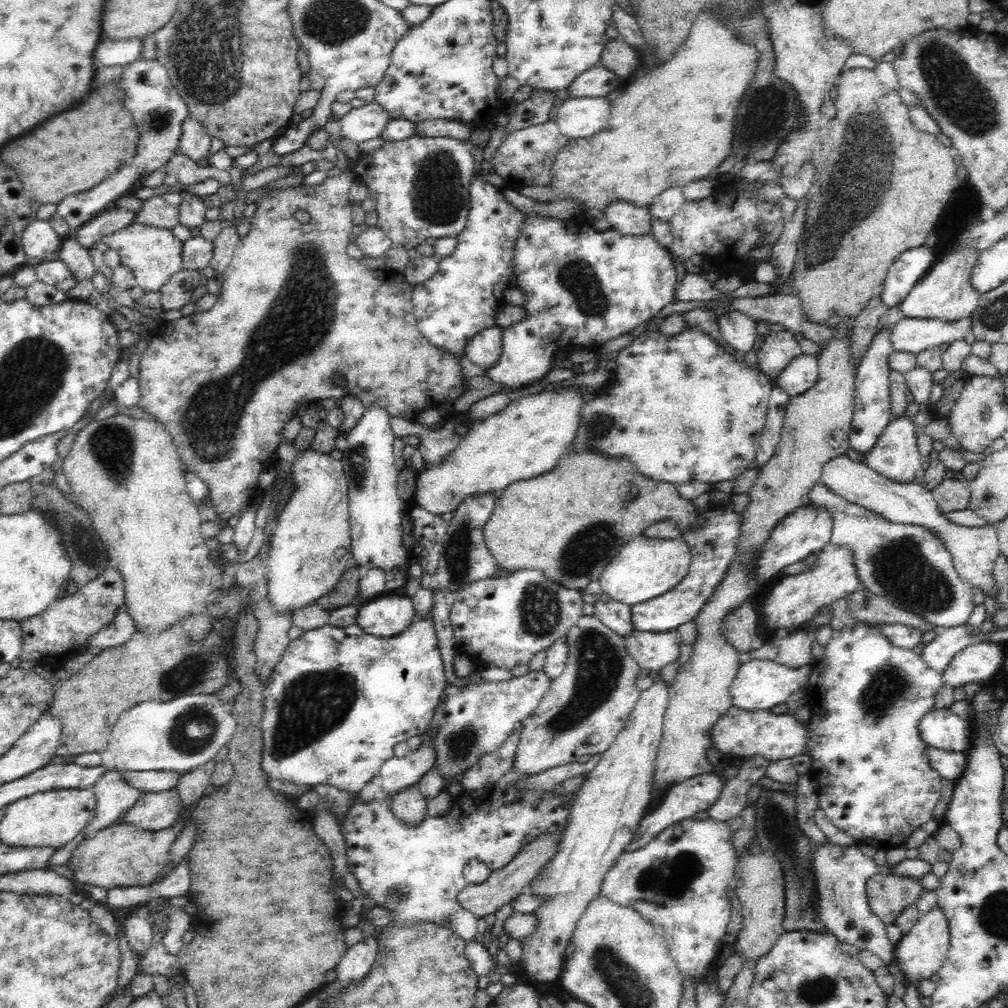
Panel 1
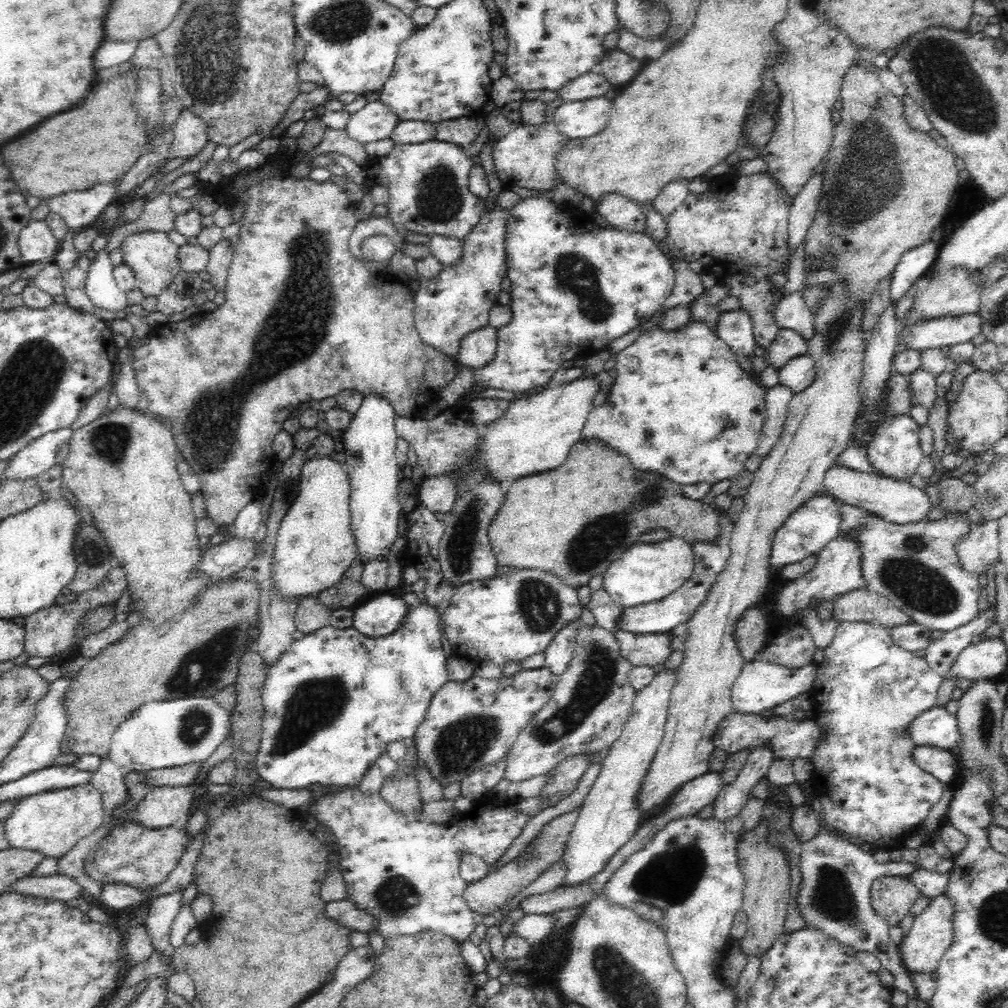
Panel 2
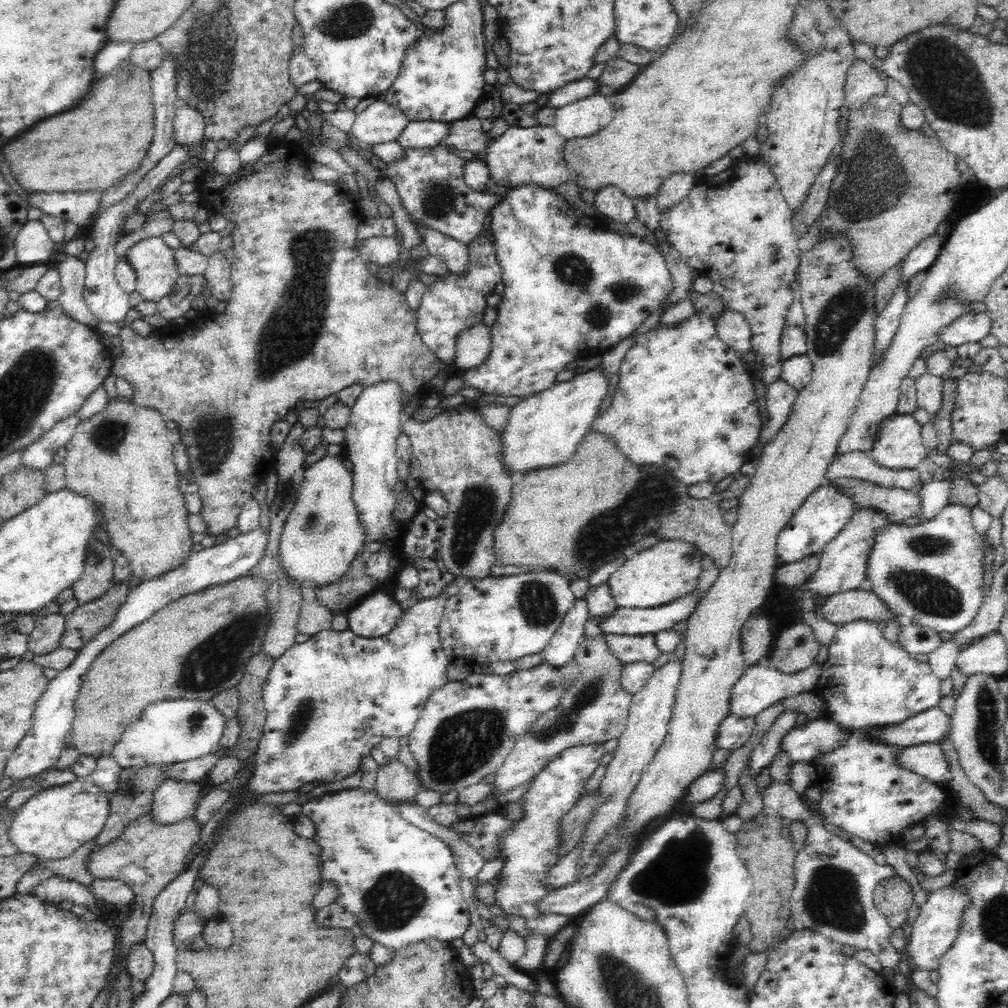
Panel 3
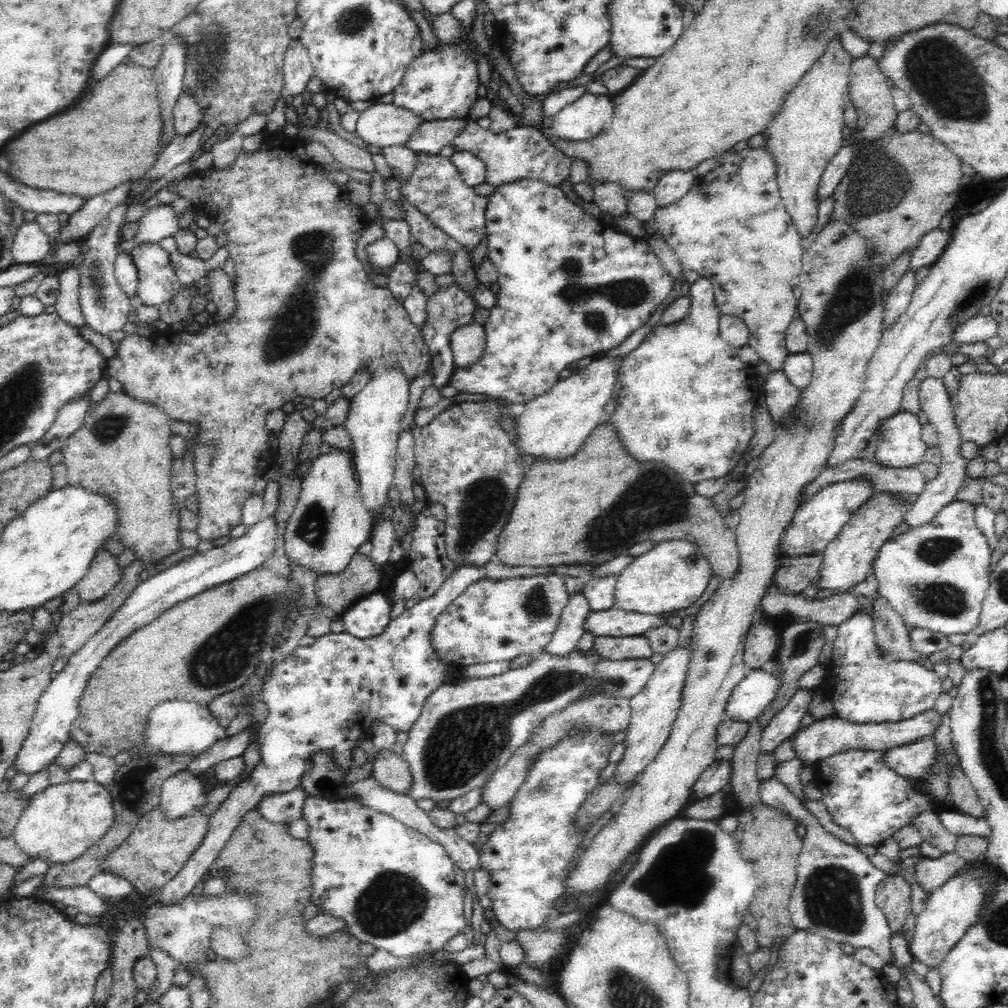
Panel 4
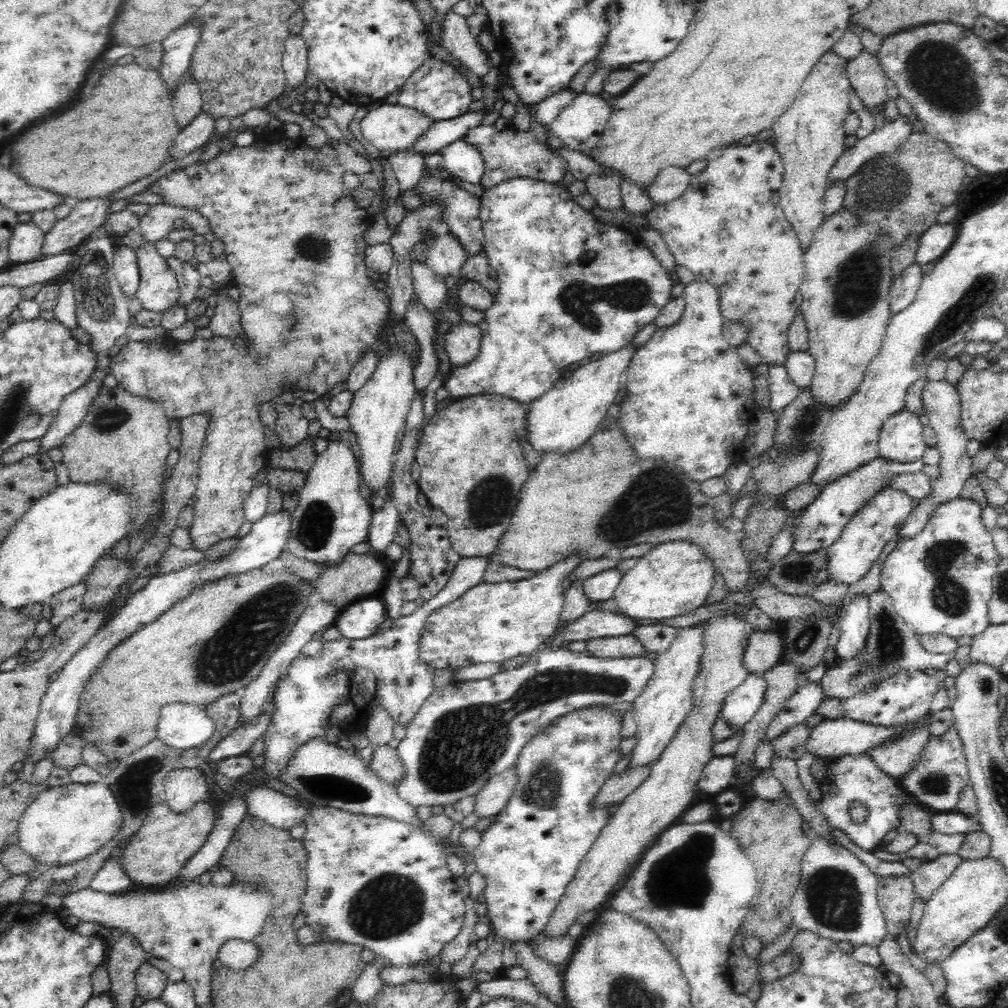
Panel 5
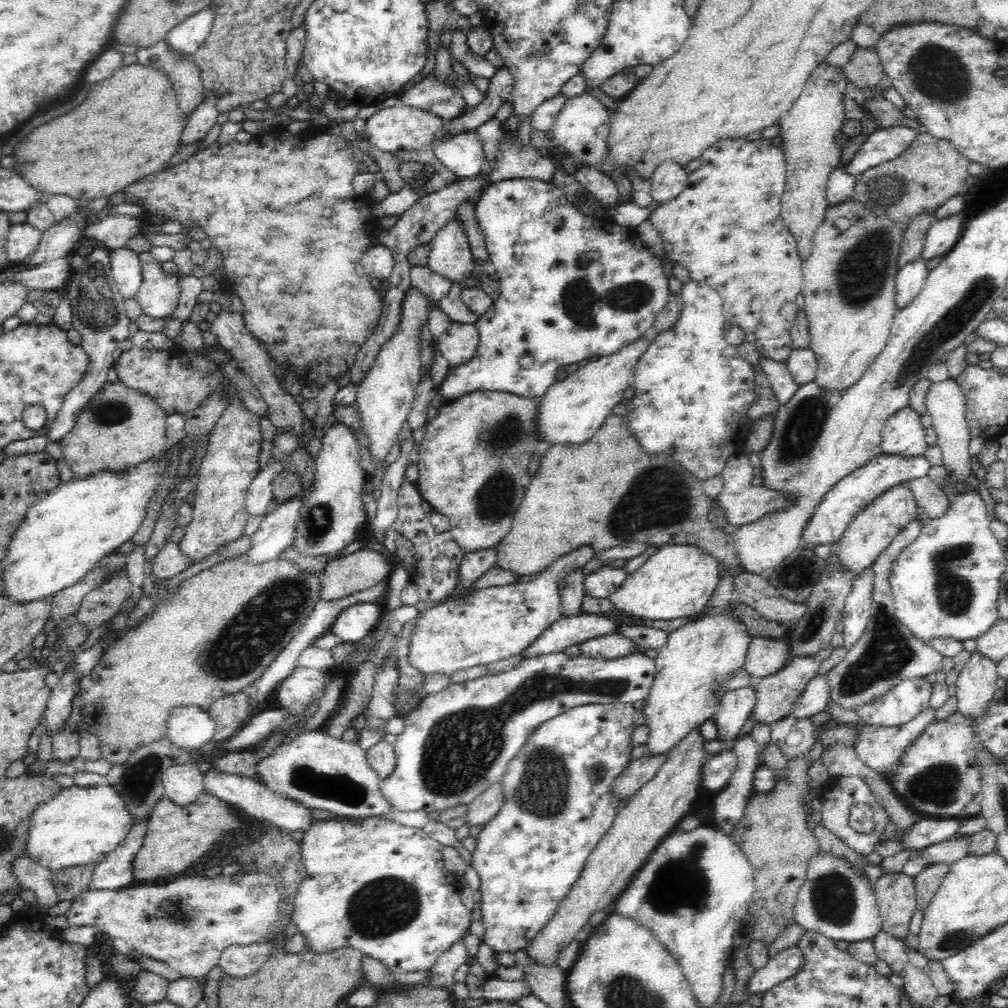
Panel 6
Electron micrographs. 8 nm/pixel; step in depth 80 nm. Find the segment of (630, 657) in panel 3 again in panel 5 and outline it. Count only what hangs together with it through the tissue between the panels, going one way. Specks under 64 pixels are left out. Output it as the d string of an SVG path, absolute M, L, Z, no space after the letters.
M631 635L588 640L586 652L588 652L588 655L598 658L611 659L647 655L644 645Z

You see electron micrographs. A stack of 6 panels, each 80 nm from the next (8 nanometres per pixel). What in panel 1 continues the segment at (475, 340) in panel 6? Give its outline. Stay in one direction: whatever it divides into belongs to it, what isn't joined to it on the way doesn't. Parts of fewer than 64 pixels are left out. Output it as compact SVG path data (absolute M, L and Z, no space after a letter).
M492 325L490 328L472 336L462 356L467 356L470 361L479 367L492 368L500 358L503 349L502 331L504 328Z

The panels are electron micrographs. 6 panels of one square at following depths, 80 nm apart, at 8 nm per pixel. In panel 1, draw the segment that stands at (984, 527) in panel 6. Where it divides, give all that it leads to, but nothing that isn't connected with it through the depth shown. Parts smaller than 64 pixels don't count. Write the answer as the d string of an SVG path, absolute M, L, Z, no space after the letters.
M822 482L812 486L807 504L830 511L830 543L848 547L852 552L858 579L867 590L920 616L932 627L961 626L970 619L975 608L975 588L960 578L950 551L936 533L922 525L888 522L880 514L834 494Z

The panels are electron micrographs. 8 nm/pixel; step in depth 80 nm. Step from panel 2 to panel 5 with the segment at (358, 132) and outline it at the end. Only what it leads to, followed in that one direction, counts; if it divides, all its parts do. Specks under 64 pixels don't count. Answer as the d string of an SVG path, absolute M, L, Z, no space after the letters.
M383 101L362 118L364 139L378 150L409 150L434 124L435 120L418 110Z

